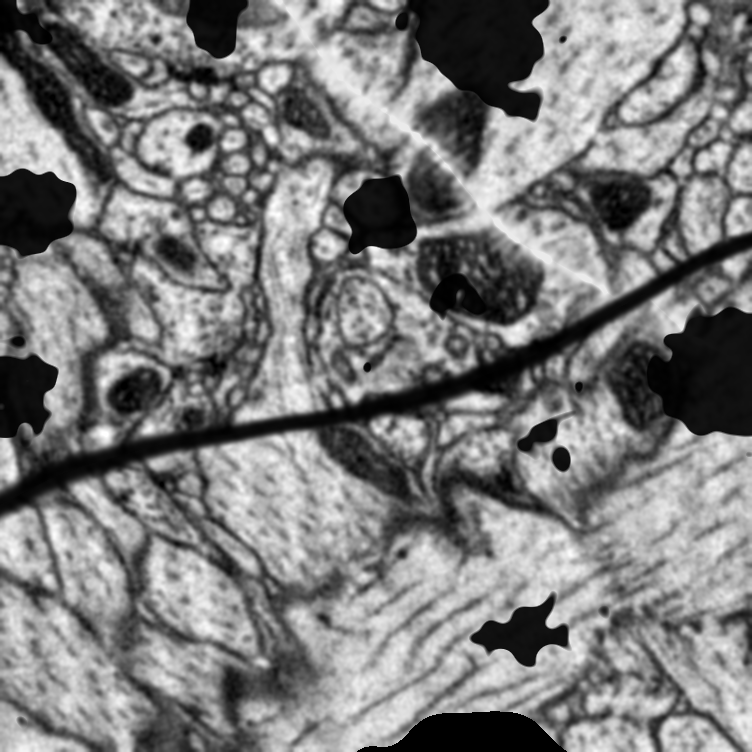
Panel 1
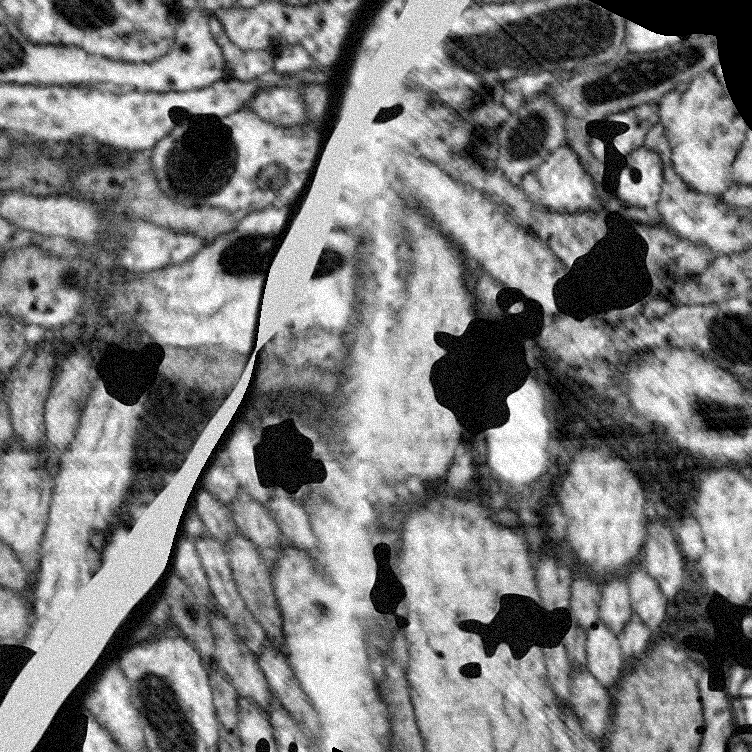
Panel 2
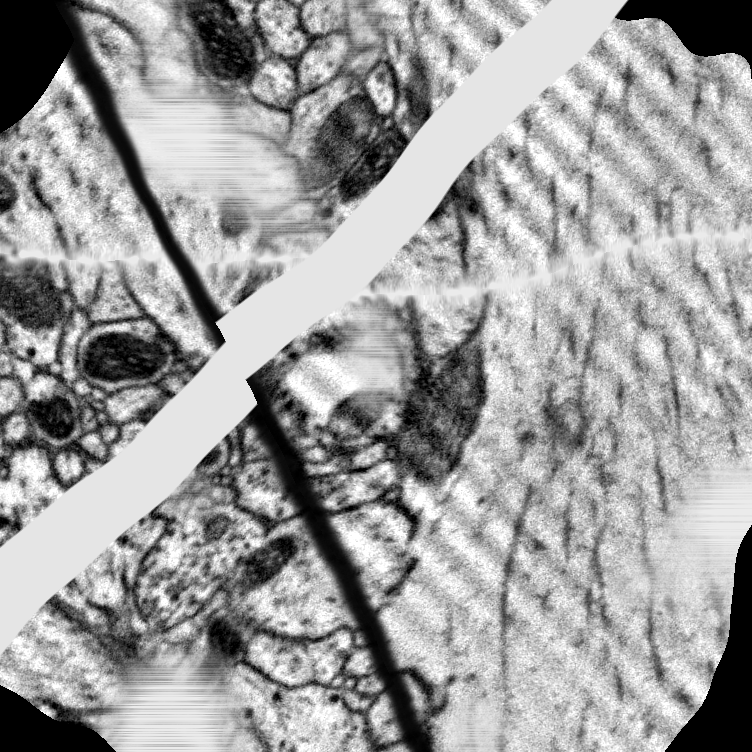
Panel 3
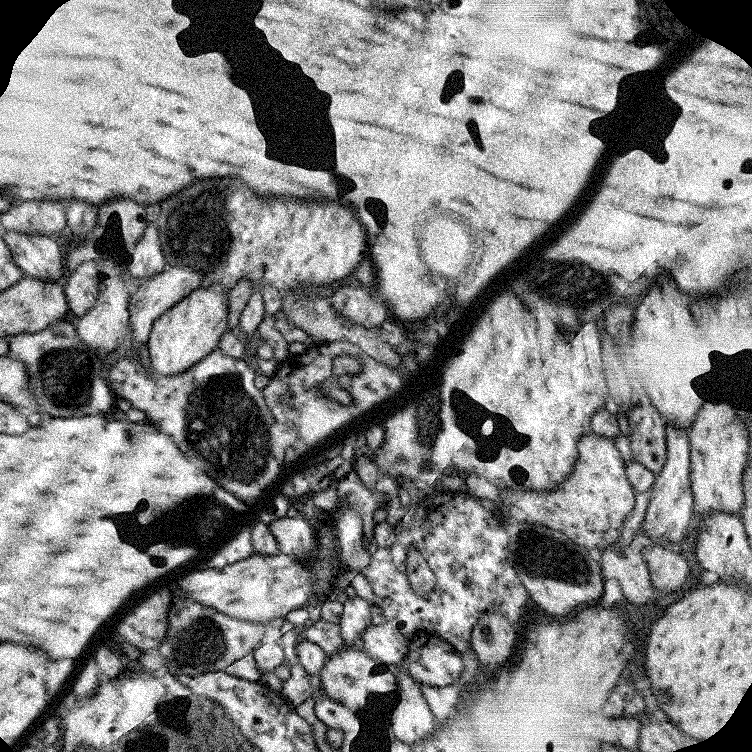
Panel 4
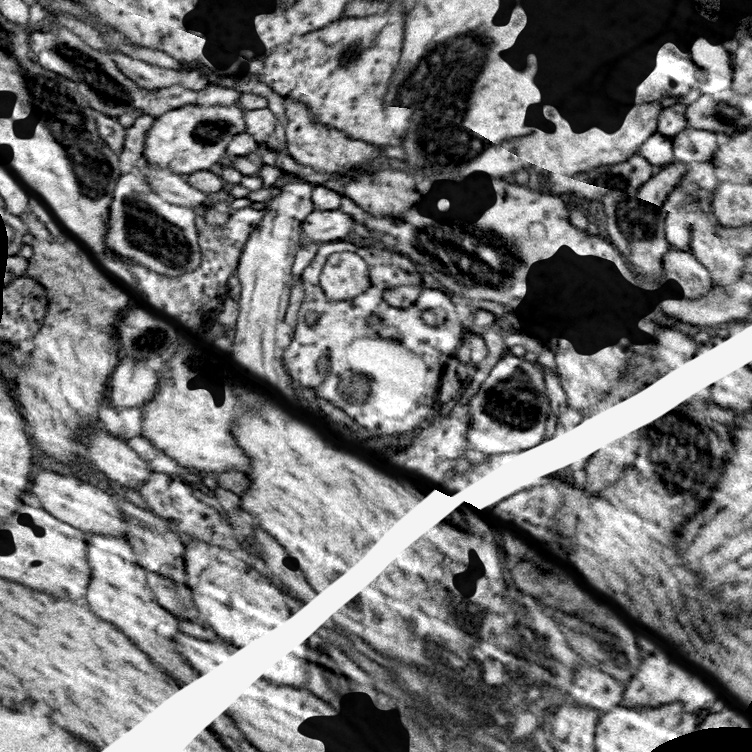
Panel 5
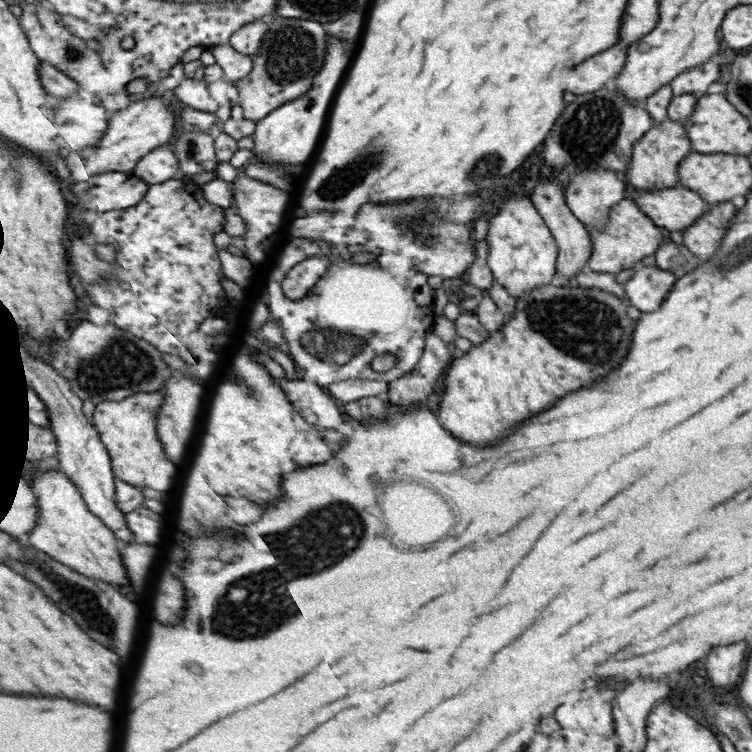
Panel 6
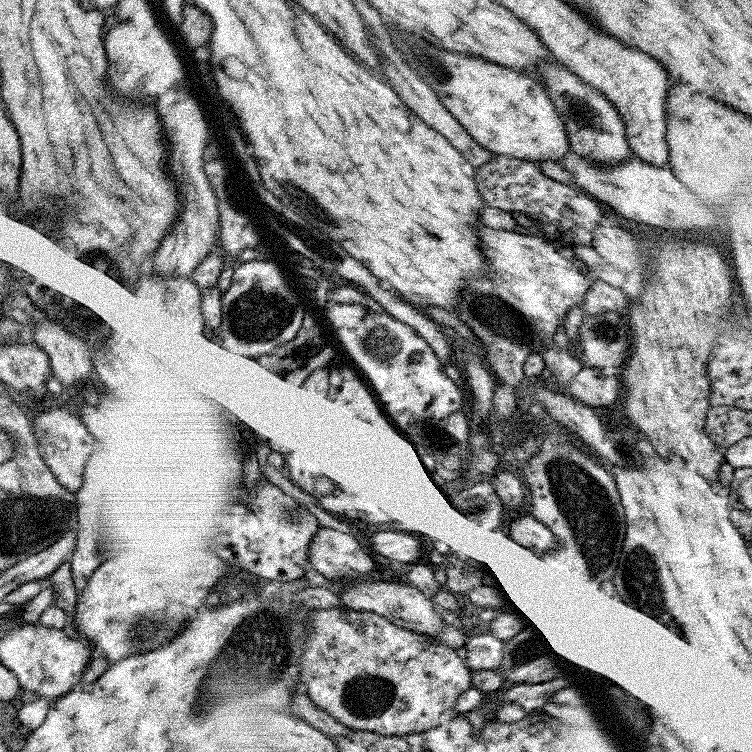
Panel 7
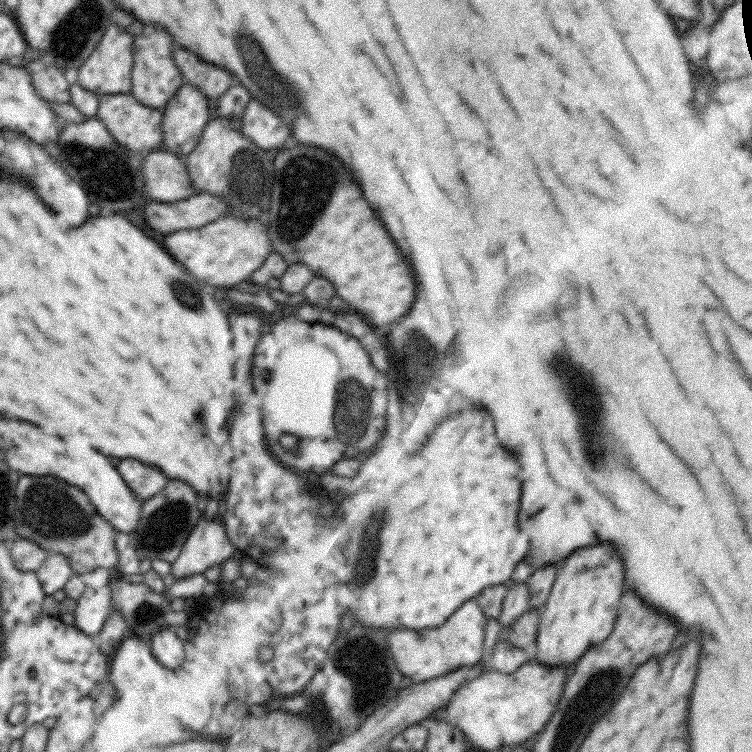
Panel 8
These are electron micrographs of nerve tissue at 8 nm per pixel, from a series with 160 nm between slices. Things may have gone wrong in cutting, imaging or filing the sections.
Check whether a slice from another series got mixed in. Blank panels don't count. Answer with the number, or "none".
2

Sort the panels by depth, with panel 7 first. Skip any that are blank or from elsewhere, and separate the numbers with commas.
7, 5, 1, 4, 6, 8, 3

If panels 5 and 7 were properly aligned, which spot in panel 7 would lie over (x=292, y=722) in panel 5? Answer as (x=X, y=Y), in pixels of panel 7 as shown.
(x=483, y=41)

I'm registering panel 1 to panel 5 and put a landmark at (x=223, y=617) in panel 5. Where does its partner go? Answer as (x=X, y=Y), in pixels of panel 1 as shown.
(x=212, y=636)

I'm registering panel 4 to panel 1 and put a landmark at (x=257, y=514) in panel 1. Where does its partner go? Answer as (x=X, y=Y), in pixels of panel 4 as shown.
(x=532, y=349)

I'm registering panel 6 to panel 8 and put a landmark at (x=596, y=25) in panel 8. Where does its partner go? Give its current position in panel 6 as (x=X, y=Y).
(x=695, y=597)

